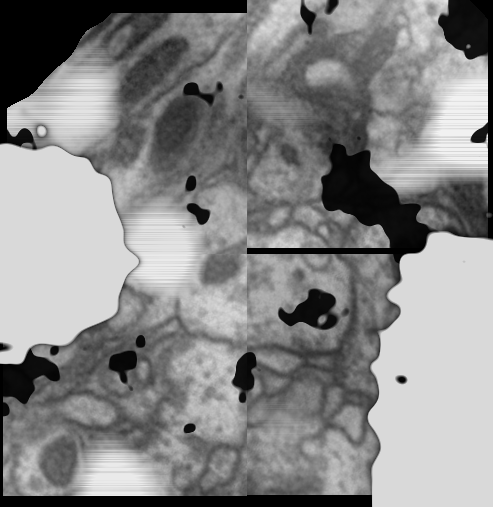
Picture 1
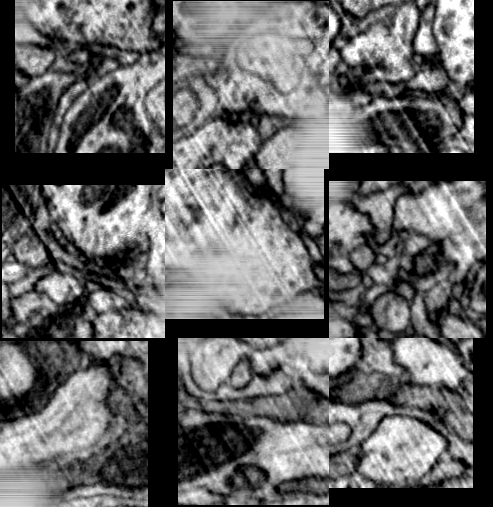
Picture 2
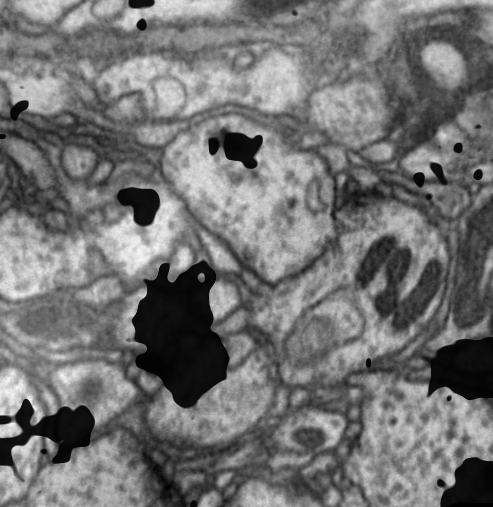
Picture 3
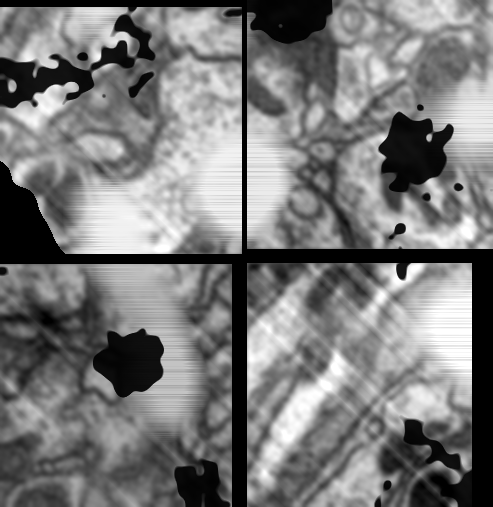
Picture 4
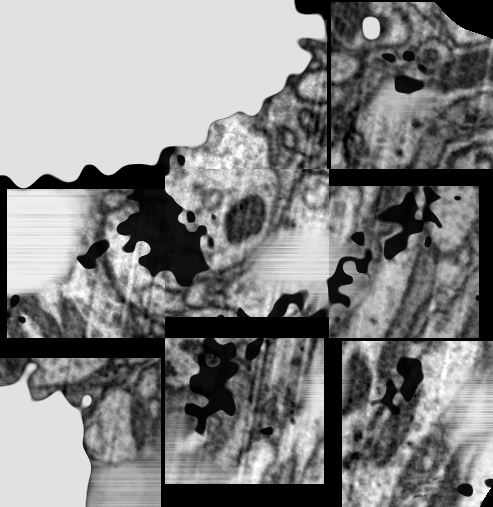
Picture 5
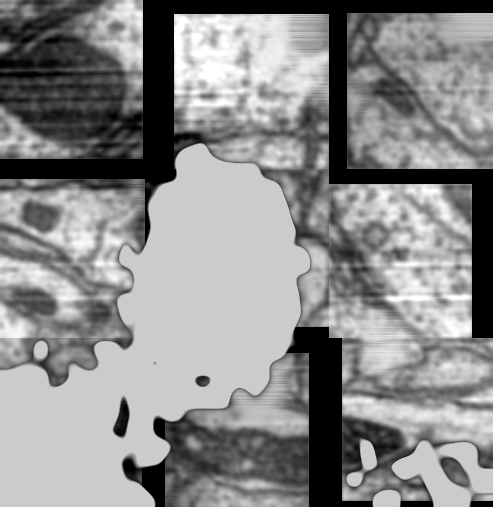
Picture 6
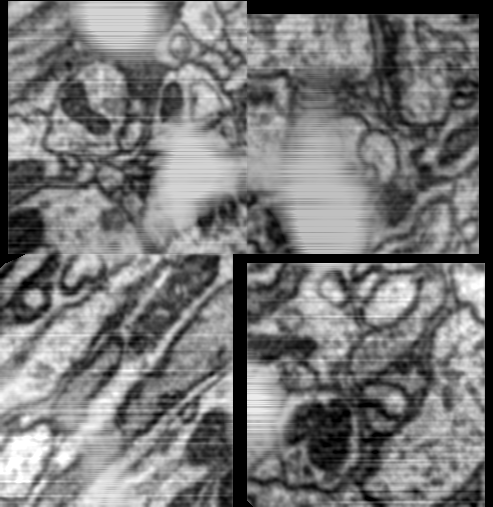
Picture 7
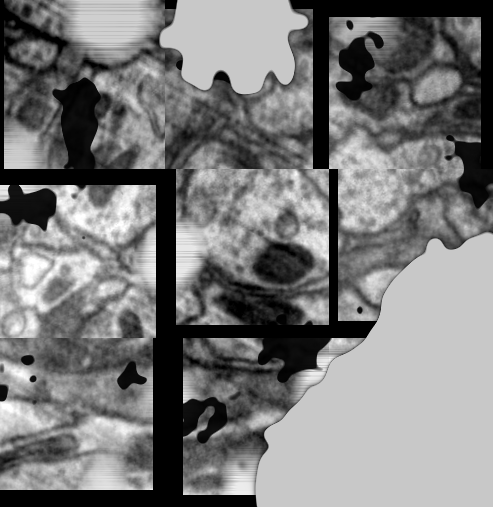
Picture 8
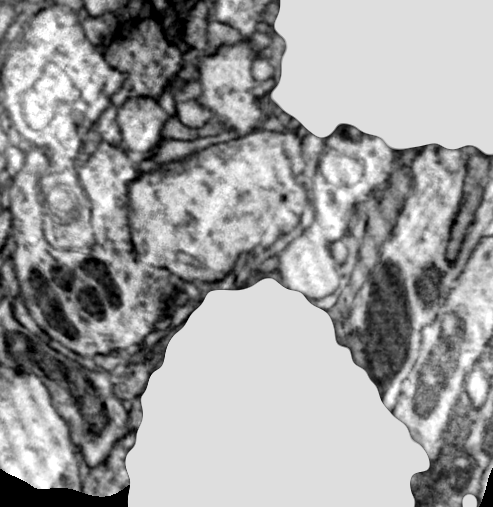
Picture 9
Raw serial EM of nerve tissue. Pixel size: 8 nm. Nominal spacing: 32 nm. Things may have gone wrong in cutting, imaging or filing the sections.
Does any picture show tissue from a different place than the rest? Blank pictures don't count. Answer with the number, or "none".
6

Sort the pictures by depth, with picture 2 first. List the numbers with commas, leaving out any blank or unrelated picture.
2, 9, 3, 1, 5, 4, 8, 7

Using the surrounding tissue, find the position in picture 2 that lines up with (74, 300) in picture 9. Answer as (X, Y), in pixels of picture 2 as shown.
(100, 140)

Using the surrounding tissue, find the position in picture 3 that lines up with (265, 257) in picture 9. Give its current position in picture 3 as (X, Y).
(280, 129)

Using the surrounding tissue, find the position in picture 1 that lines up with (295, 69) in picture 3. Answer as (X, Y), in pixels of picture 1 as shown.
(232, 194)

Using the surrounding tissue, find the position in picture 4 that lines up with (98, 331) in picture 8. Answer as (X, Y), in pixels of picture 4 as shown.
(289, 77)

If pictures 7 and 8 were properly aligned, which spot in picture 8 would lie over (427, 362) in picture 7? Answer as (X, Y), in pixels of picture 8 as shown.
(406, 215)

